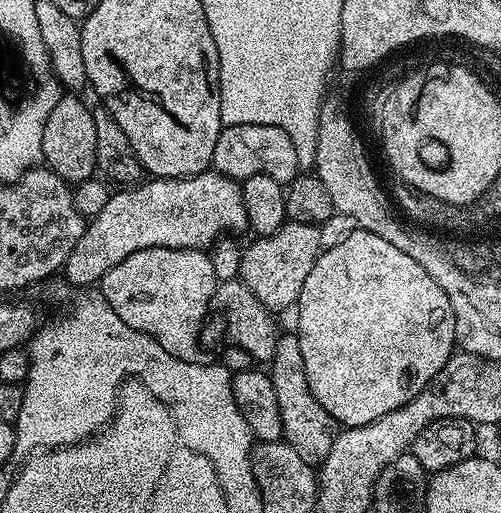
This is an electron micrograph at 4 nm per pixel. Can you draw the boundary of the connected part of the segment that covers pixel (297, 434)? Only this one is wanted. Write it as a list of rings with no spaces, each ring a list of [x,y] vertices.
[[[284,333],[279,336],[276,353],[268,367],[268,374],[272,385],[276,385],[276,399],[280,401],[283,440],[292,449],[296,449],[304,461],[321,465],[332,449],[340,427],[330,416],[328,409],[324,409],[324,405],[320,405],[320,401],[316,401],[316,397],[312,397],[308,389],[308,377],[304,373],[304,356],[300,353],[297,334]]]

